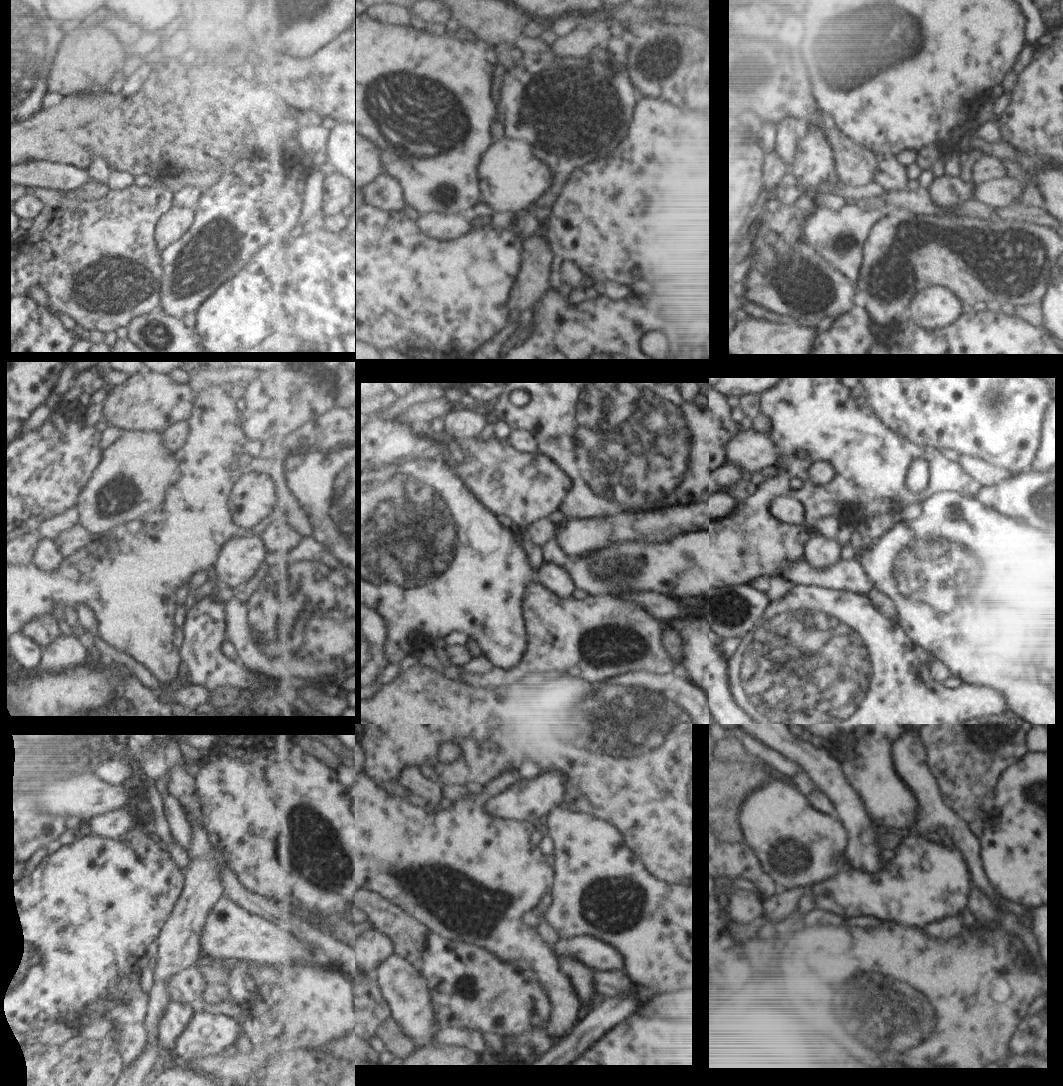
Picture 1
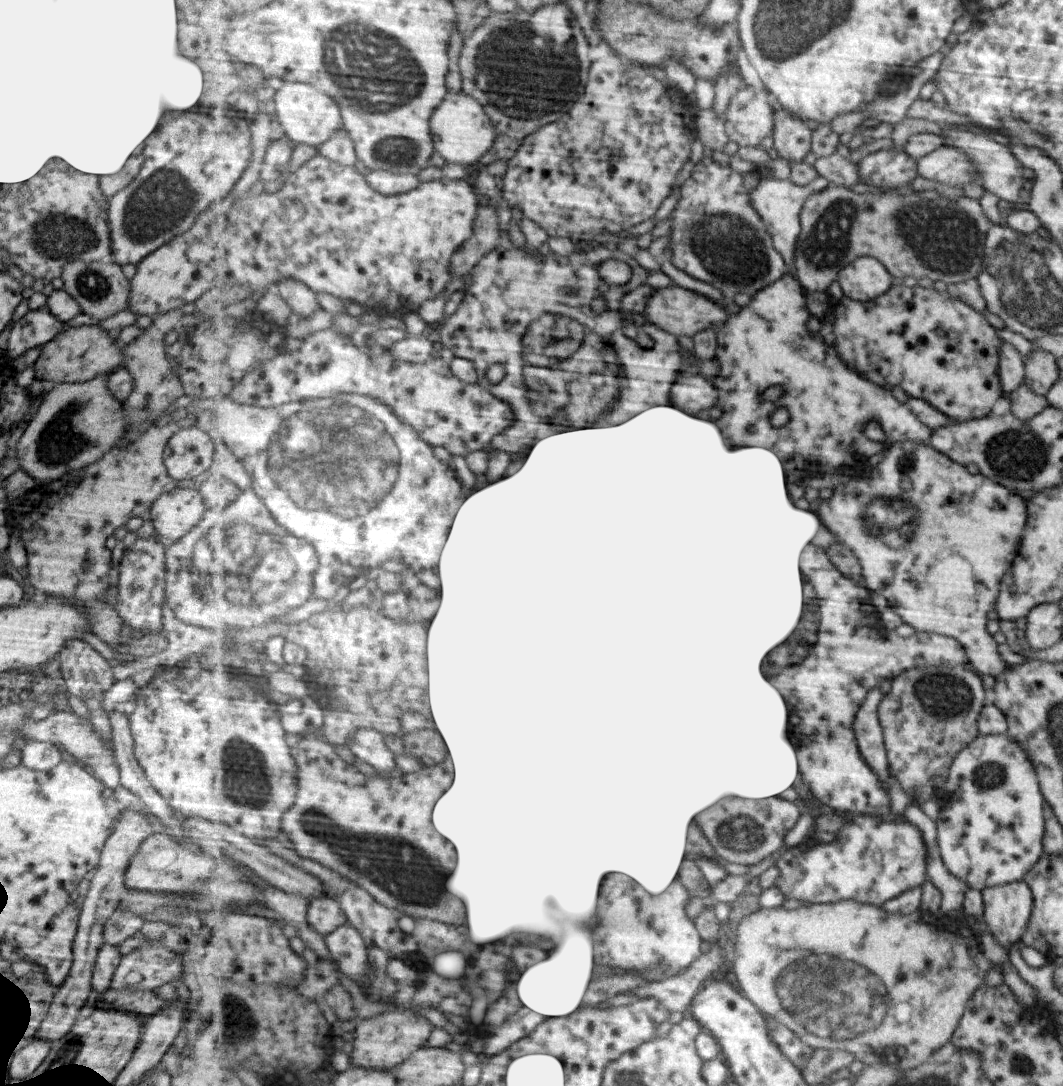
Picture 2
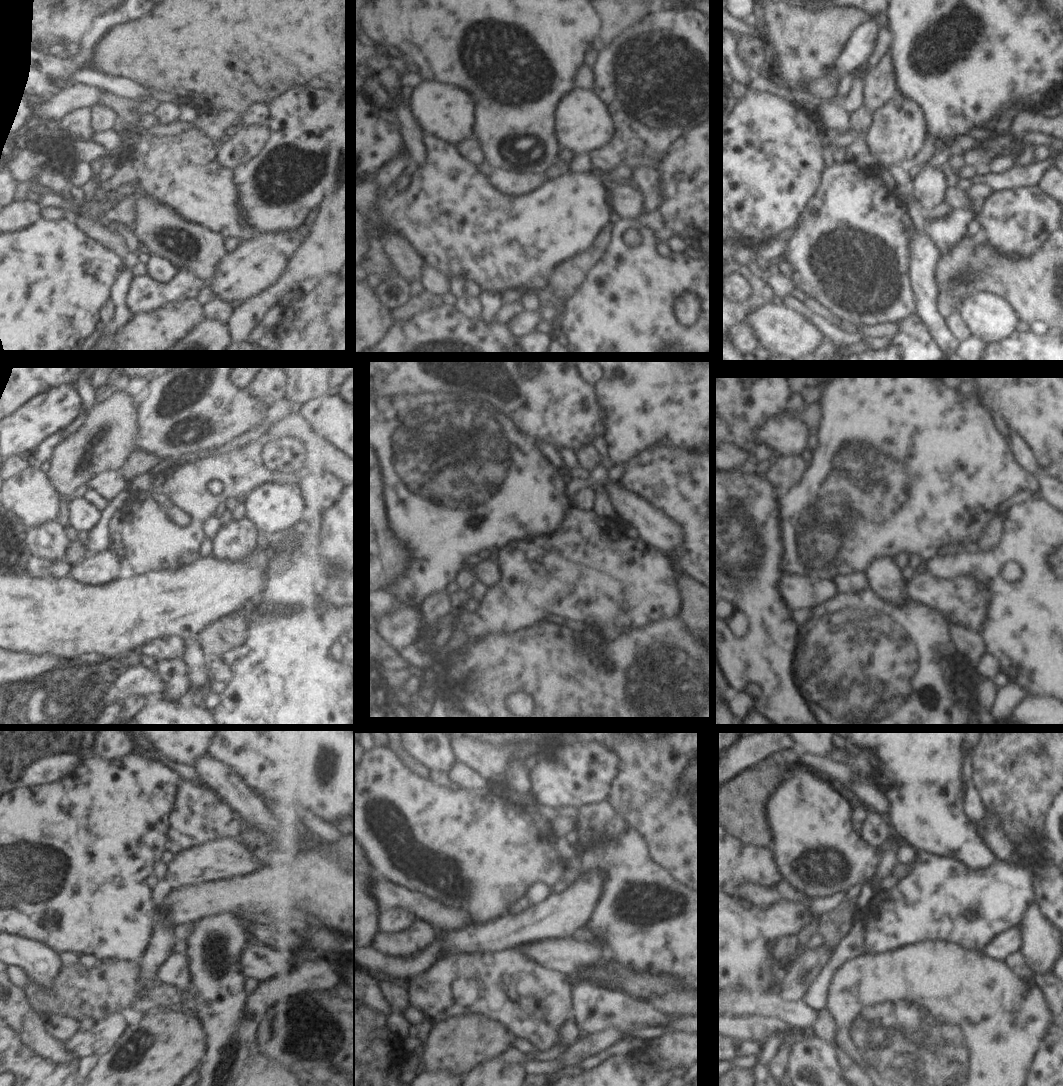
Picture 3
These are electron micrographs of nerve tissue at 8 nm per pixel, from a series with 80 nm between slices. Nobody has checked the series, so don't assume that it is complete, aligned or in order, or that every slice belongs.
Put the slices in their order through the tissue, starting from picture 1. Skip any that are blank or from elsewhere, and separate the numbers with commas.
1, 2, 3

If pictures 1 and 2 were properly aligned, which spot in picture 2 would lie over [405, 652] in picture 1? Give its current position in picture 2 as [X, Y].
[340, 581]

